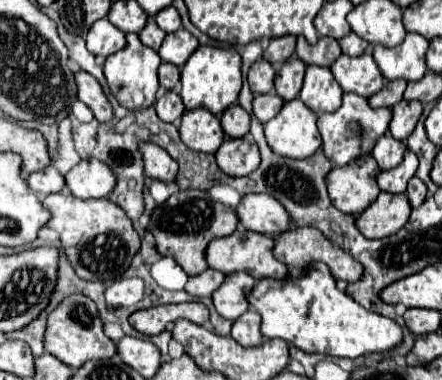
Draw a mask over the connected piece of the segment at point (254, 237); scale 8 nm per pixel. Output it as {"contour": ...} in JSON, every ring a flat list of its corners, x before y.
{"contour":[[239,227,233,235,229,237,221,237,221,239,215,239,209,247,207,247,207,263,209,267,221,271,221,273,237,273,237,271,245,271,249,273,251,277,255,277,257,281,259,279,265,279,265,277,271,277,271,279,285,279,289,275,289,269,287,265,279,263,275,257,273,257,273,247,275,247,275,239,273,237,267,237,267,235,261,235,261,233,255,233,255,231,249,231,245,227]]}

